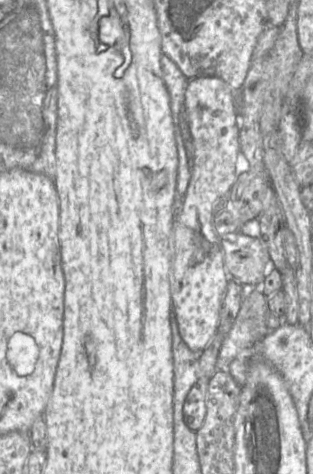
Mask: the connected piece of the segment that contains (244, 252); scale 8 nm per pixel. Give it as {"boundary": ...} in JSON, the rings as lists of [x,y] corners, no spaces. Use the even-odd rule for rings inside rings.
{"boundary":[[[241,232],[222,235],[220,240],[230,280],[235,280],[246,288],[259,287],[271,265],[263,241]]]}

